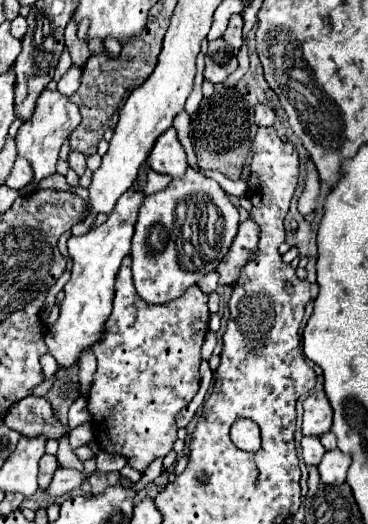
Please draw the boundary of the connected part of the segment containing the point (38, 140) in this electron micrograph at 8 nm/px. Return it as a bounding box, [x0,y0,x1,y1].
[16,90,80,196]

